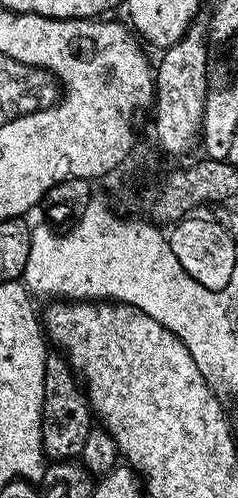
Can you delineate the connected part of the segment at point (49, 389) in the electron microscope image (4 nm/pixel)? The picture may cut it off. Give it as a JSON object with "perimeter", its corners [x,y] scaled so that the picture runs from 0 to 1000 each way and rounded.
{"perimeter":[[[193,715],[181,737],[181,817],[172,819],[172,894],[193,920],[303,928],[336,920],[349,888],[382,859],[374,799],[328,751],[269,715]]]}

